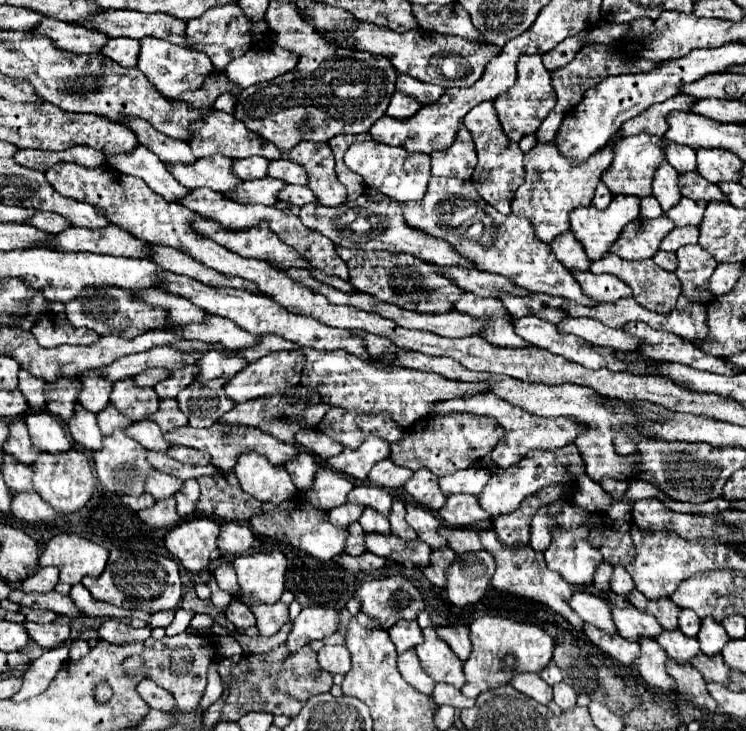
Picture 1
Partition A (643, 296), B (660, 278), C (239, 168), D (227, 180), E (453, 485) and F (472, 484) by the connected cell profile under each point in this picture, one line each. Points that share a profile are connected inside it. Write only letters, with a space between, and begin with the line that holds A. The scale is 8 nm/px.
A B
C
D
E F

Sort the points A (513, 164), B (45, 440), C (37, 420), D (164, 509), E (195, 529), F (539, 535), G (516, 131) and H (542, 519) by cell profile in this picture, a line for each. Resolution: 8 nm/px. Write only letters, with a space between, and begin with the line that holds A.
A
B C
D
E
F H
G

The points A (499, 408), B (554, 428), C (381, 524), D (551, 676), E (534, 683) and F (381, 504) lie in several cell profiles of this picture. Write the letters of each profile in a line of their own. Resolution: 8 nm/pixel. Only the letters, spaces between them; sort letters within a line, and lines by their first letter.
A B
C
D
E
F

